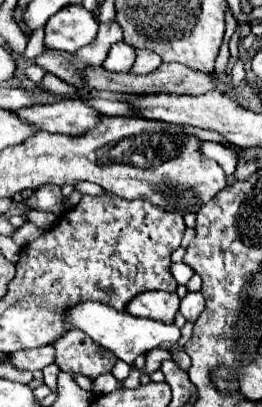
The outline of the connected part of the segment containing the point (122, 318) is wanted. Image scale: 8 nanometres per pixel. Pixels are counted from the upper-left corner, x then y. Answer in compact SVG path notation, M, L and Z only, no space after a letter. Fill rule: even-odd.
M83 301L83 303L77 303L69 309L65 309L65 321L69 323L71 329L83 331L95 343L113 351L119 359L123 359L129 365L133 365L137 355L145 355L153 347L159 347L161 343L177 343L181 339L181 331L175 323L161 323L161 321L153 321L153 319L133 317L125 311L117 311L117 309L97 303L97 301Z

